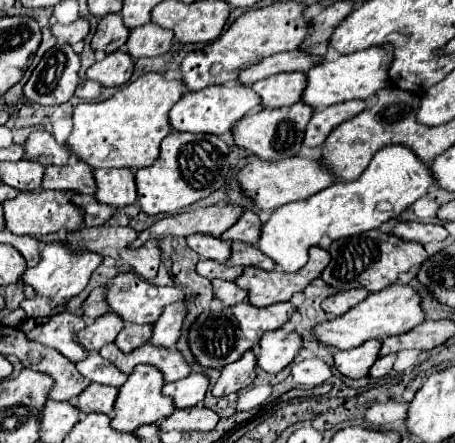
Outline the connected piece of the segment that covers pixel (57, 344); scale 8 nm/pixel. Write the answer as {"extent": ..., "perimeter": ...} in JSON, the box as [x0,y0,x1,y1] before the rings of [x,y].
{"extent":[20,312,88,362],"perimeter":[[[62,312],[48,318],[26,318],[20,328],[30,340],[58,350],[72,362],[80,362],[88,356],[88,350],[84,350],[84,346],[80,346],[80,342],[76,340],[76,332],[84,326],[86,322],[80,316]]]}

